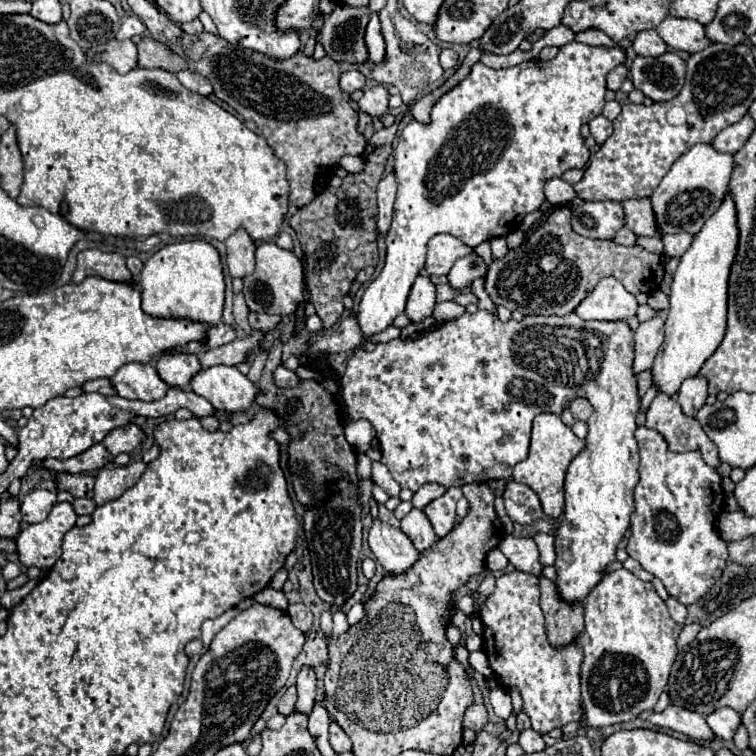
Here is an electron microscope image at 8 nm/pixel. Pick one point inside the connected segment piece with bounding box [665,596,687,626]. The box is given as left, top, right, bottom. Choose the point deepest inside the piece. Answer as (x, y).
(678, 612)

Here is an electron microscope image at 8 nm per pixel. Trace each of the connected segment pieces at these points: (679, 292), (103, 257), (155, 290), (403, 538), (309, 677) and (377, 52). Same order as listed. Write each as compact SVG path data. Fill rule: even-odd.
M731 192L725 196L719 210L705 220L699 234L693 236L689 250L681 256L677 272L673 274L669 294L669 316L665 322L665 342L657 352L651 368L655 384L667 392L677 394L681 382L701 370L705 360L717 350L727 330L727 282L731 264L735 262L735 248L739 244L737 212Z
M85 250L77 256L73 282L83 282L87 276L101 276L101 278L117 280L117 282L133 280L123 254L101 252L101 250Z
M187 240L163 246L143 266L139 278L143 312L159 318L189 318L207 322L209 326L221 320L223 312L223 266L217 248L203 240Z
M377 516L373 518L367 540L377 562L389 576L405 574L419 560L419 552L415 550L411 540L407 540L407 534L401 528L381 522Z
M303 666L299 676L297 676L297 706L295 710L299 712L305 712L309 714L313 704L315 704L315 684L317 684L317 678L315 678L315 670L313 666Z
M373 14L369 24L367 24L365 44L369 50L369 60L373 64L383 64L385 62L385 38L381 34L381 22L379 22L377 14Z

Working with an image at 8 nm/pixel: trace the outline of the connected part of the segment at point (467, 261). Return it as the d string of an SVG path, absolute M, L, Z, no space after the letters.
M471 252L469 256L459 258L459 260L453 264L453 268L451 268L451 272L449 272L449 284L451 284L455 290L461 290L461 288L469 286L475 278L483 276L485 272L487 272L487 268L485 268L483 260L481 260L477 254Z

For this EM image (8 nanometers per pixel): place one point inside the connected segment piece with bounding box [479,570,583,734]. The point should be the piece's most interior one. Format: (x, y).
(547, 678)

